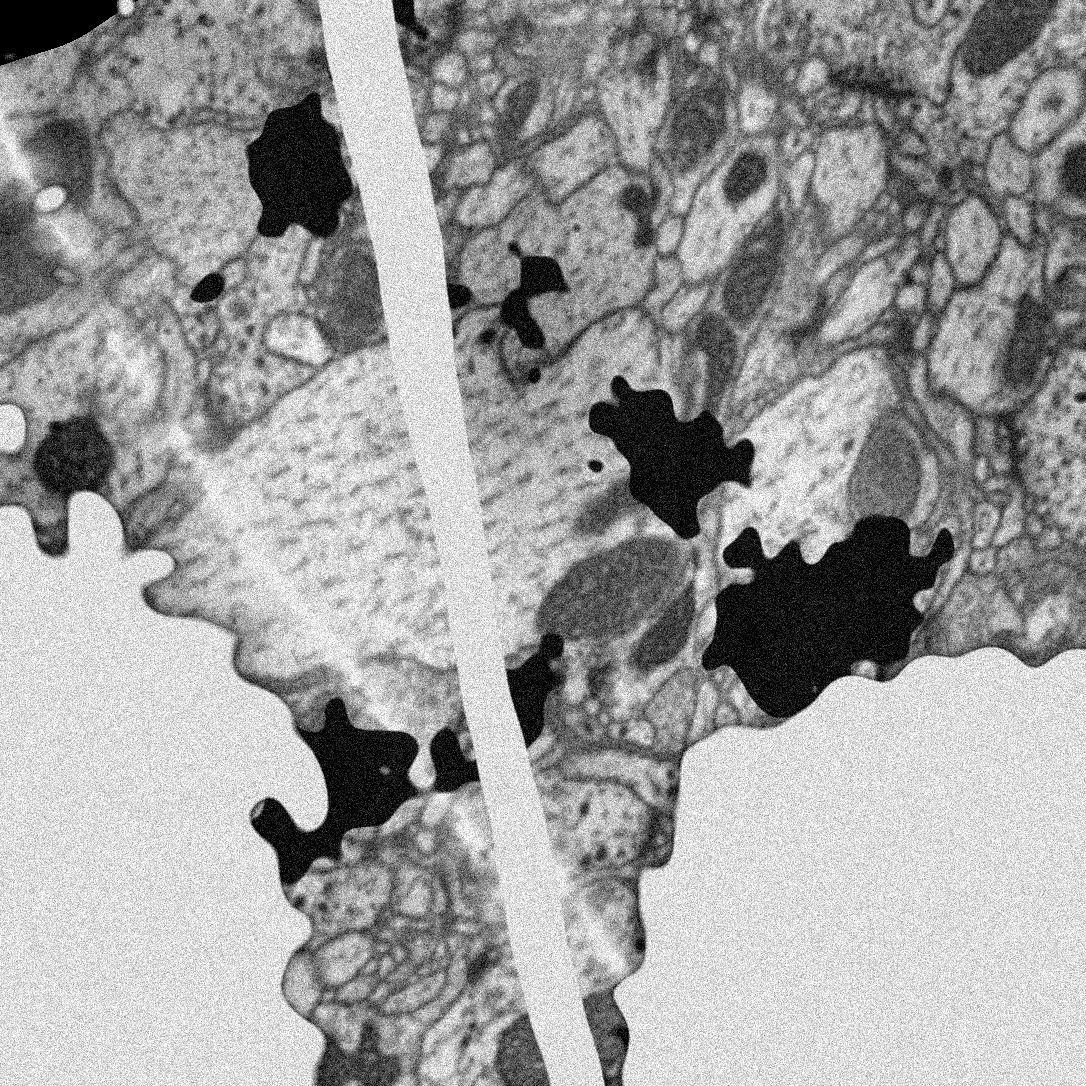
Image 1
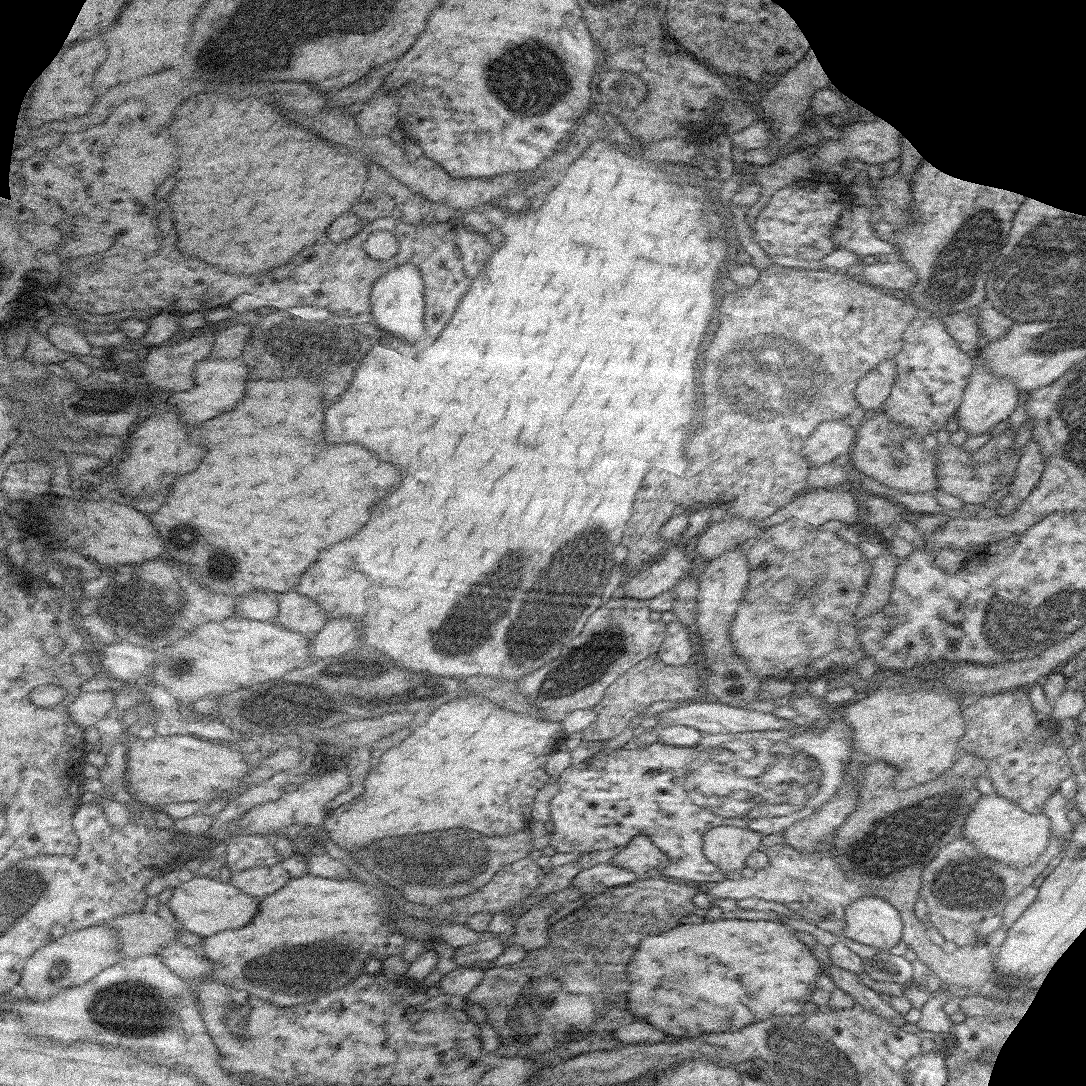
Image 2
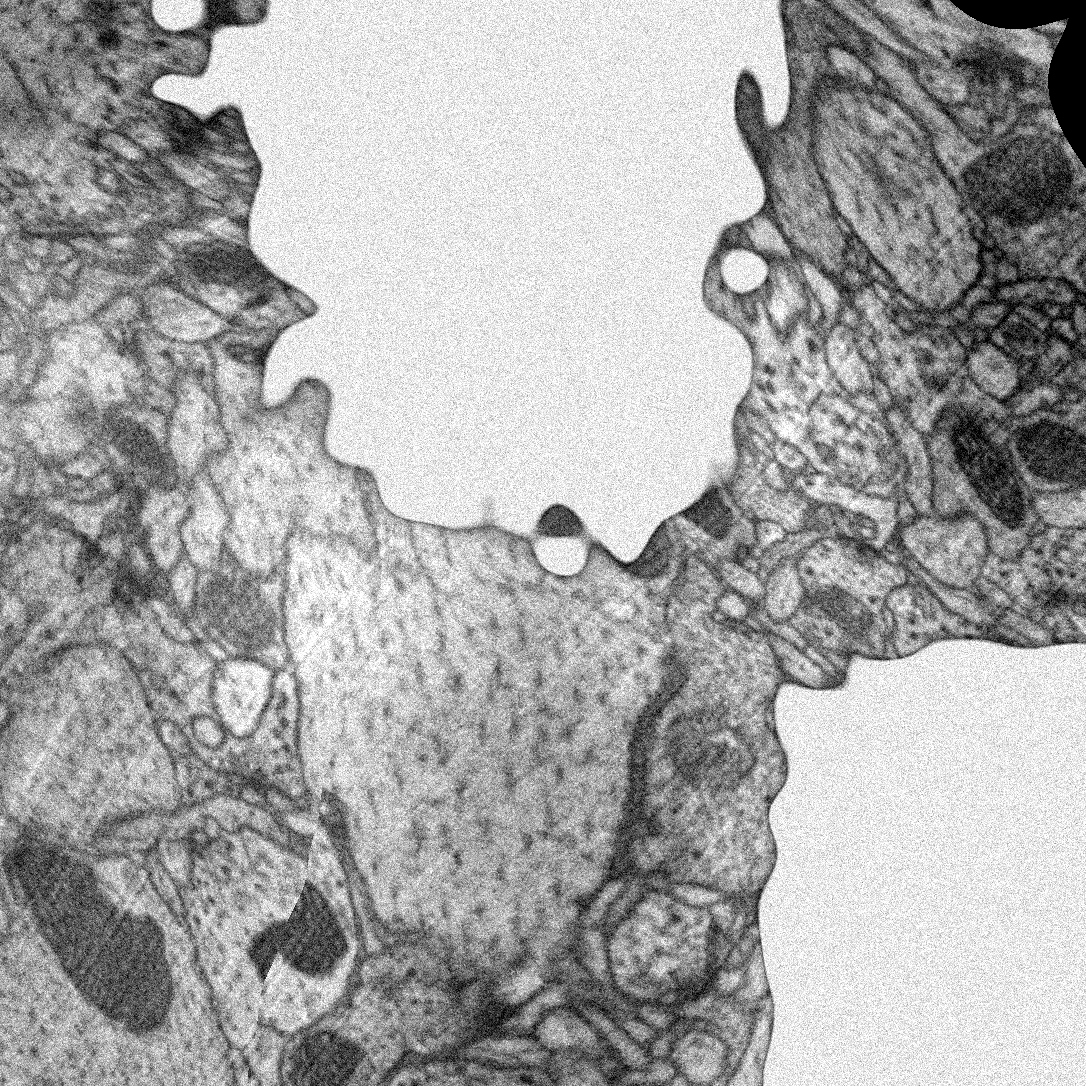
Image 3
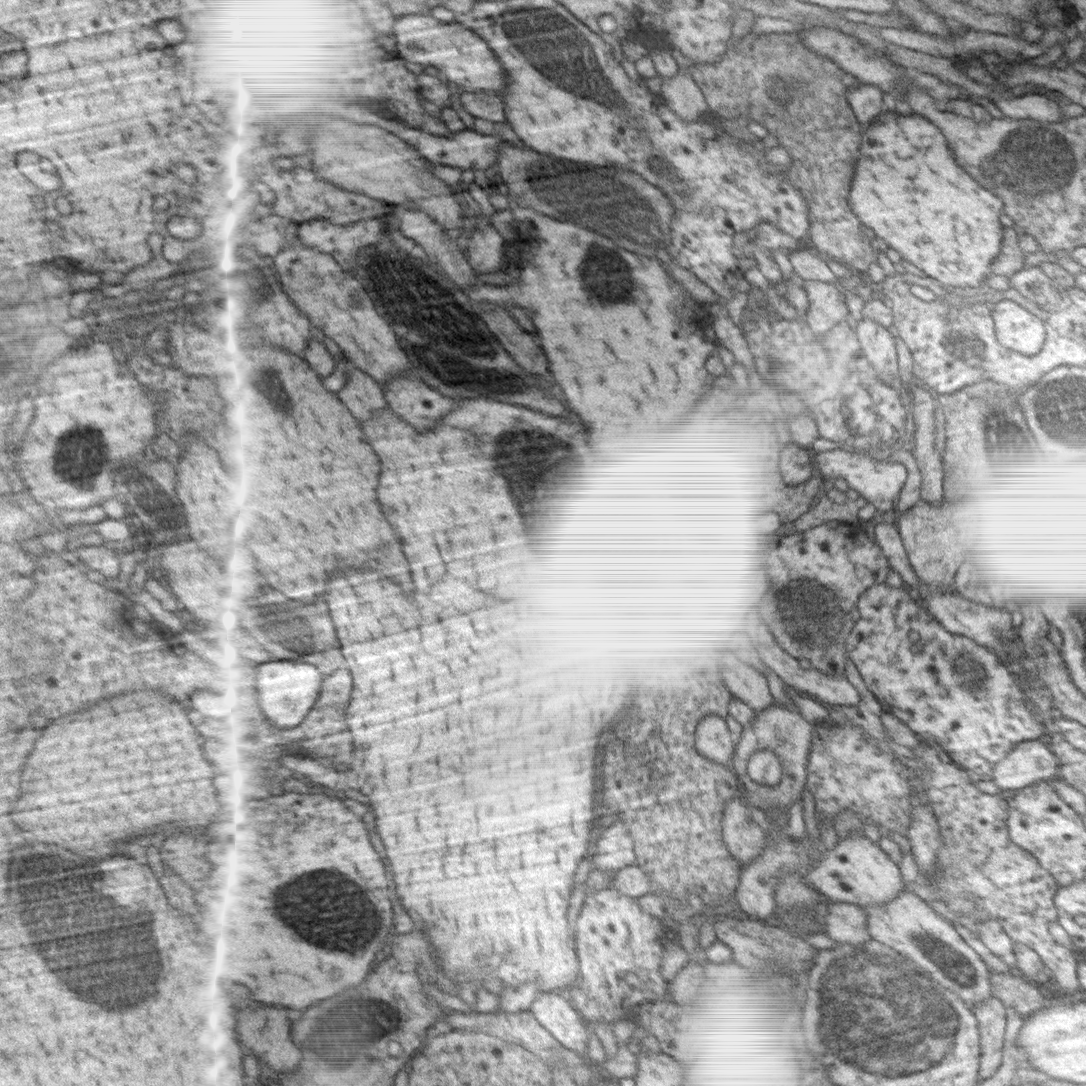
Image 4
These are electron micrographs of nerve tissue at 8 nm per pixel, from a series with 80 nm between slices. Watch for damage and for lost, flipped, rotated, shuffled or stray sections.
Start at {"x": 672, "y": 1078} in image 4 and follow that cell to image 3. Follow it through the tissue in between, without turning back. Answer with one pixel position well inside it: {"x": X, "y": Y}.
{"x": 701, "y": 1057}

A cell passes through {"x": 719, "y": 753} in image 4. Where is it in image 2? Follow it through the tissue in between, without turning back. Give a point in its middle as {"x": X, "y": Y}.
{"x": 832, "y": 438}

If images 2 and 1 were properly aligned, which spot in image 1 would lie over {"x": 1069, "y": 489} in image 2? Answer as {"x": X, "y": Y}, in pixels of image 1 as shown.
{"x": 402, "y": 1052}

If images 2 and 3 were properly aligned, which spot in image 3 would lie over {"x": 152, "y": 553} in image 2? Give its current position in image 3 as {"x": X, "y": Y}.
{"x": 210, "y": 317}

